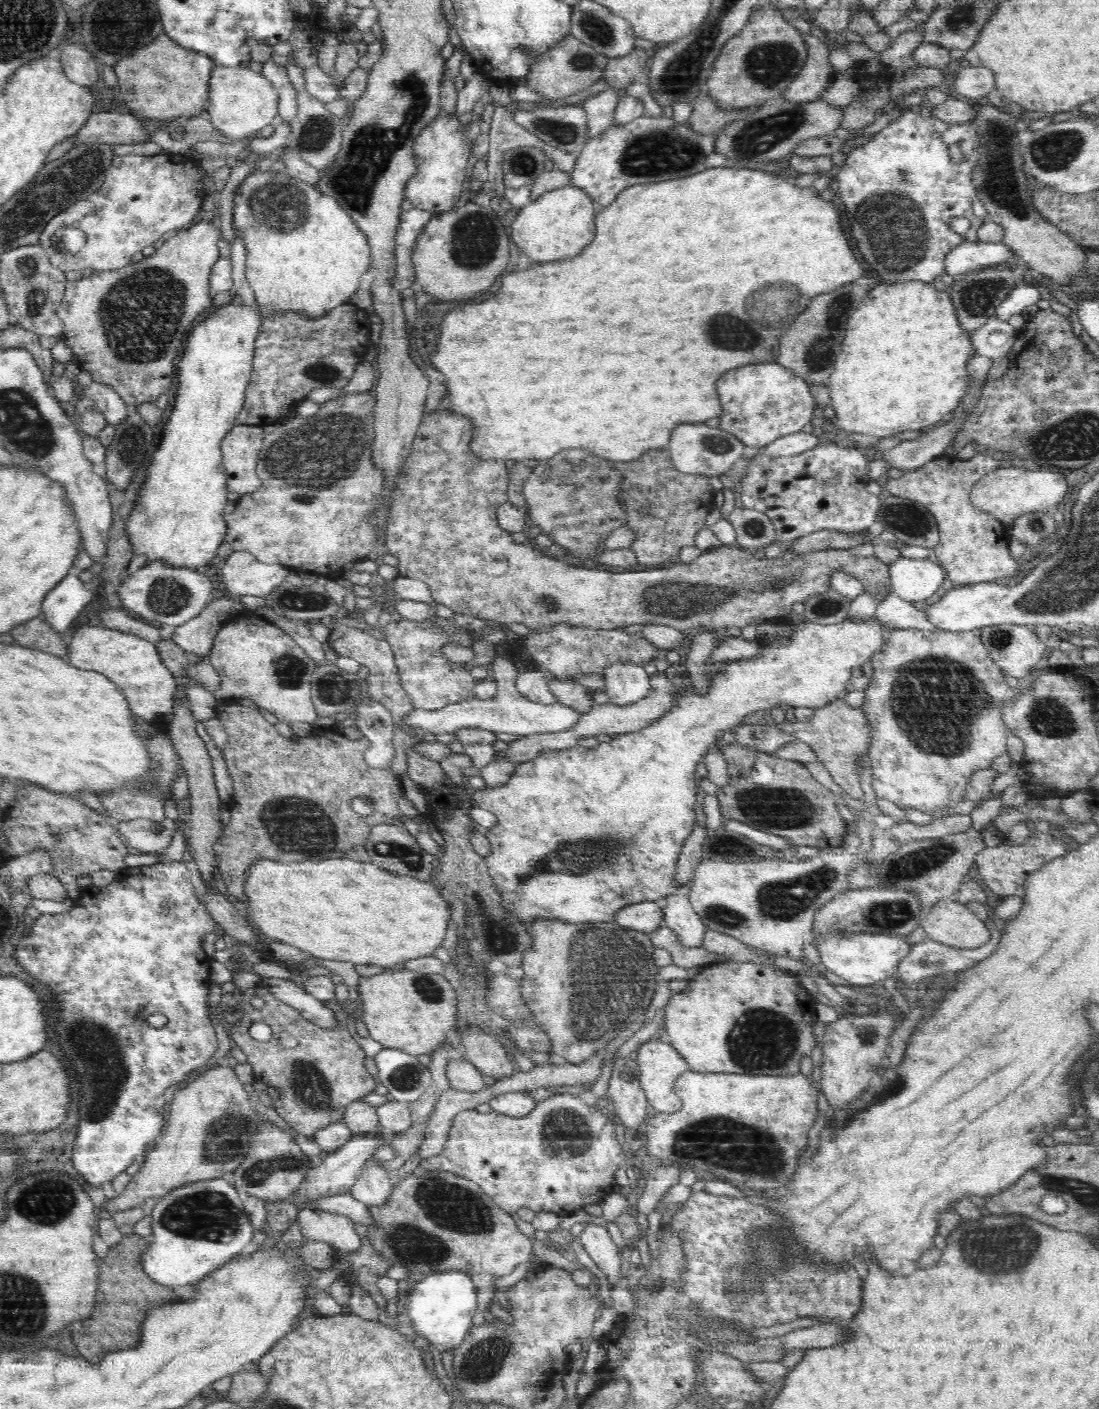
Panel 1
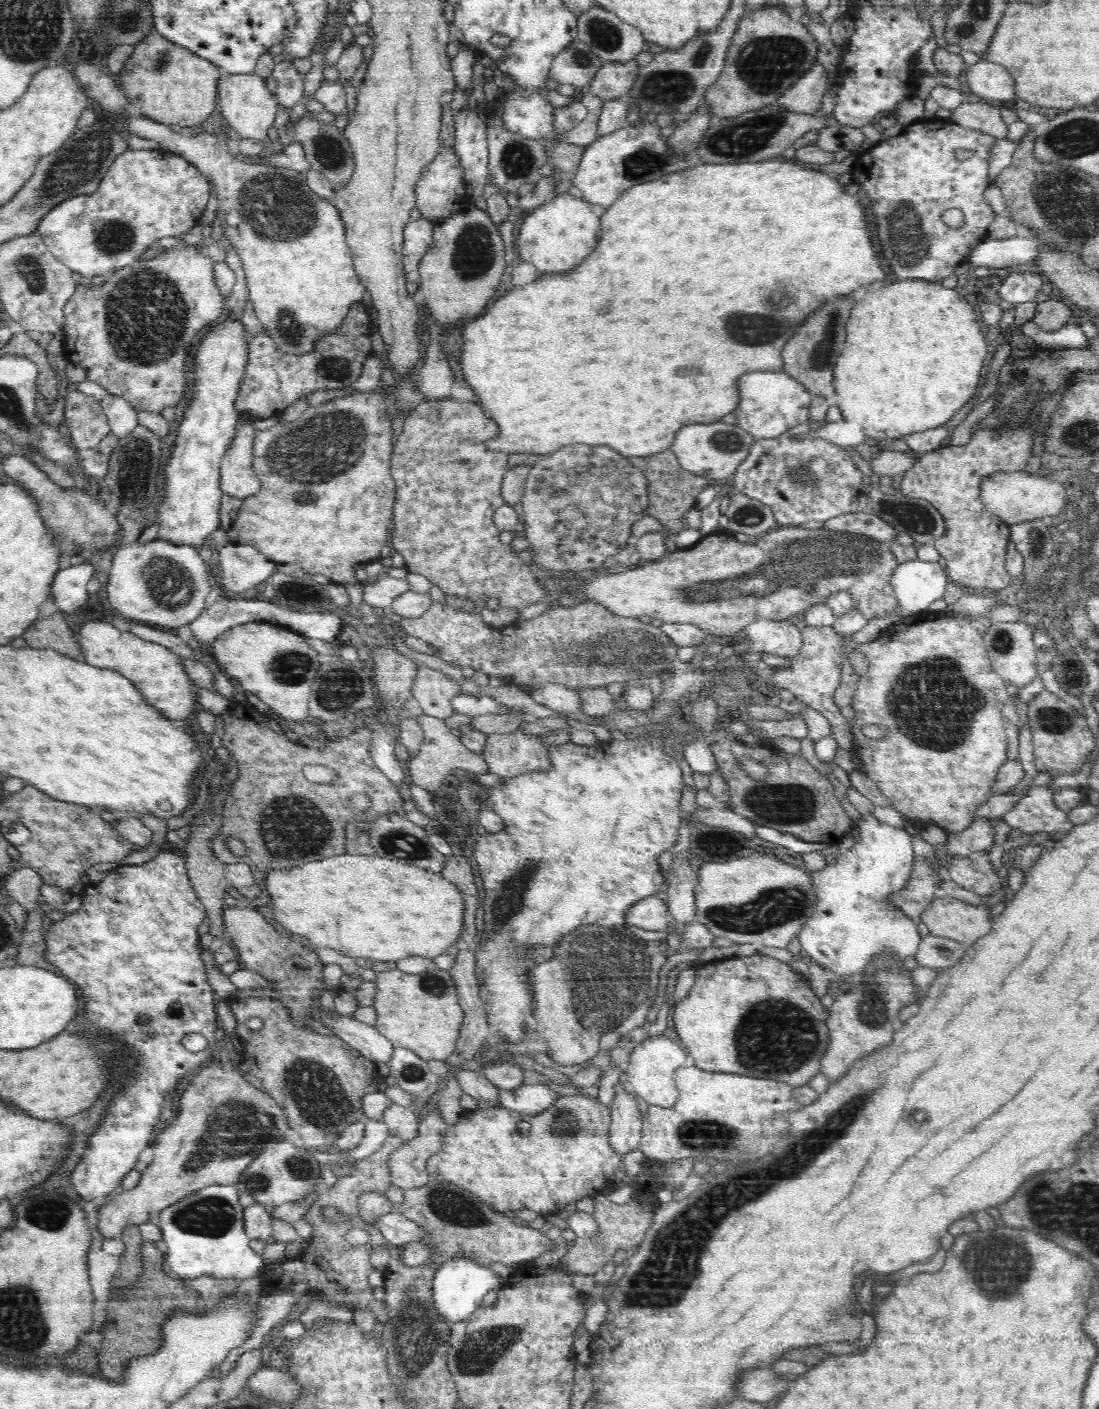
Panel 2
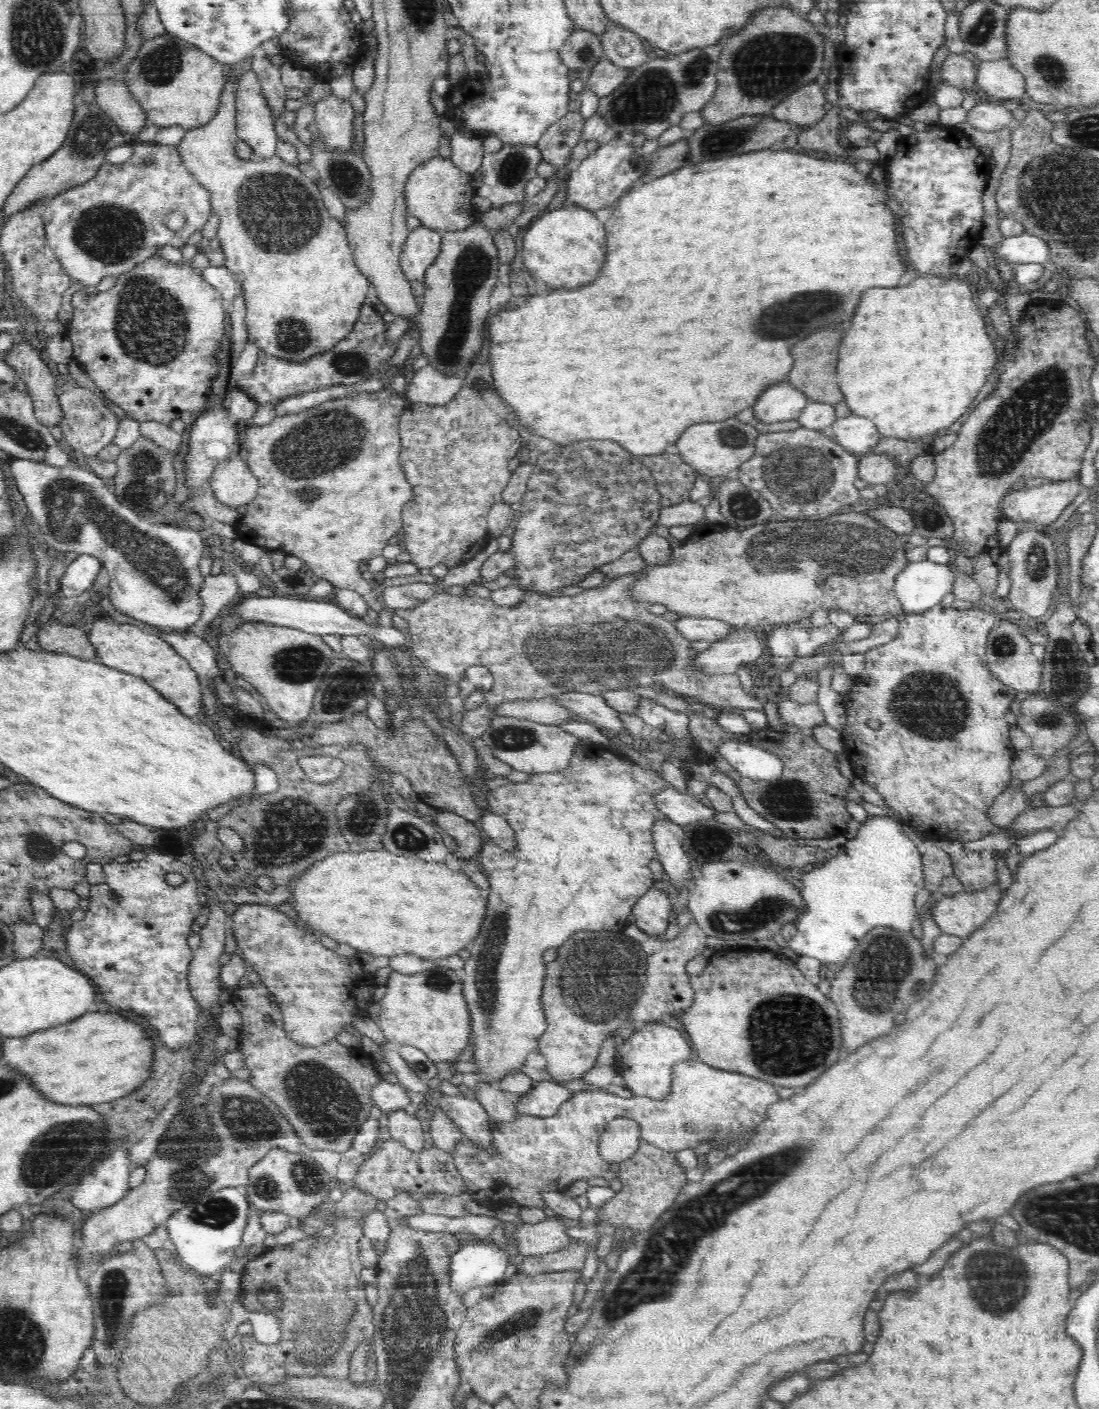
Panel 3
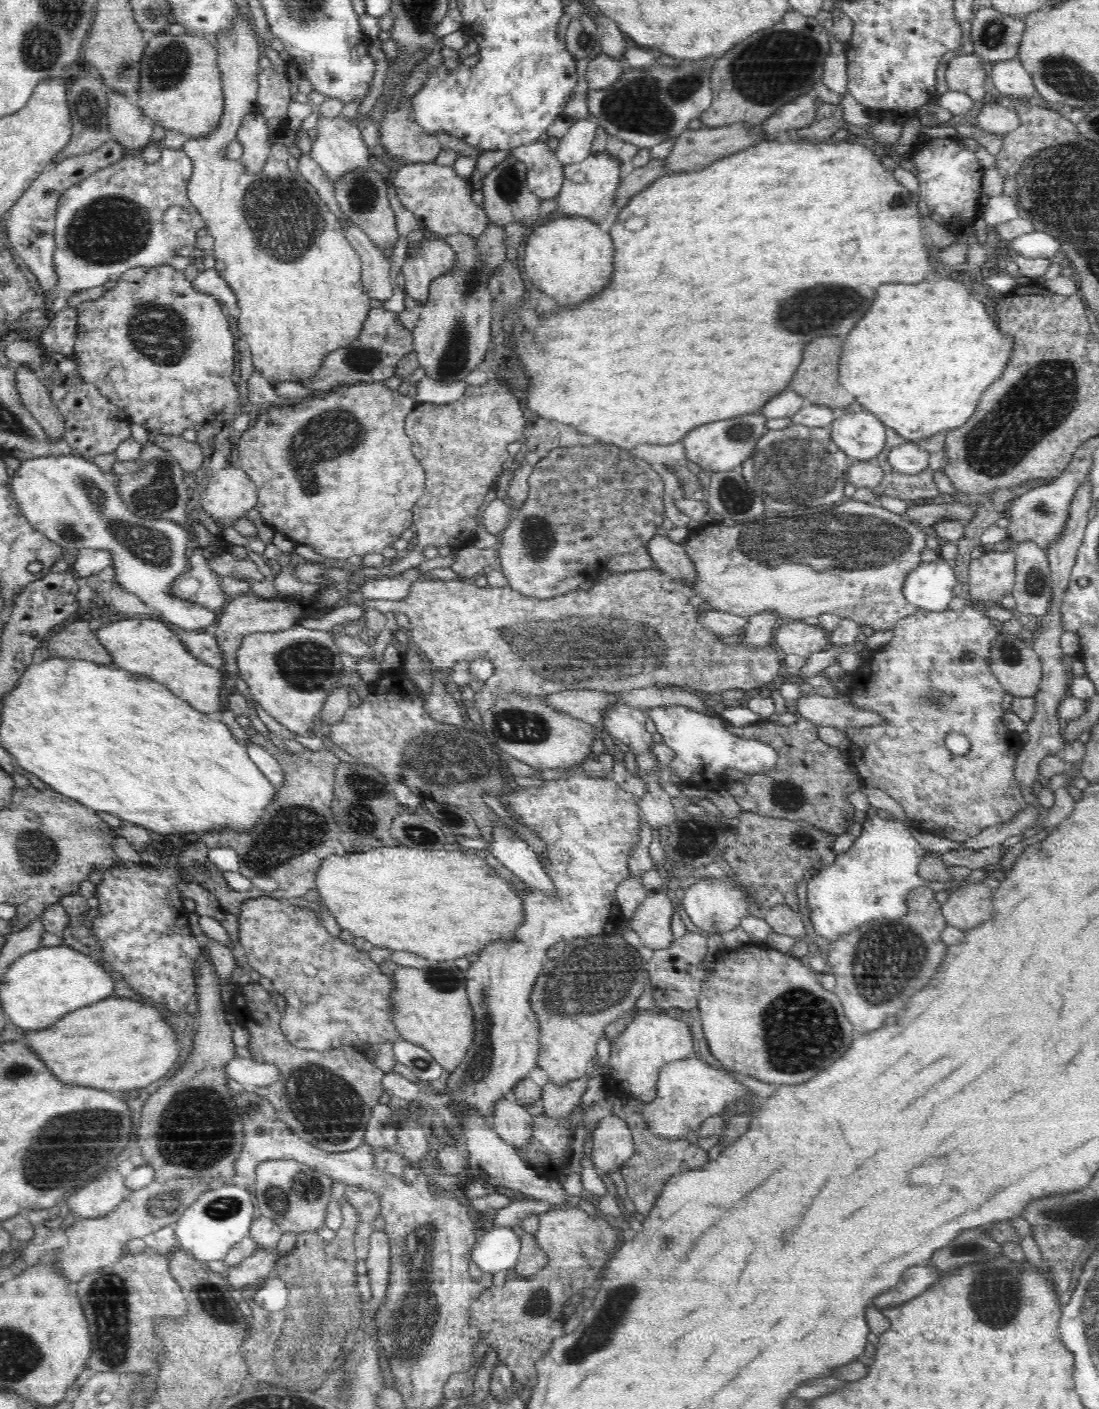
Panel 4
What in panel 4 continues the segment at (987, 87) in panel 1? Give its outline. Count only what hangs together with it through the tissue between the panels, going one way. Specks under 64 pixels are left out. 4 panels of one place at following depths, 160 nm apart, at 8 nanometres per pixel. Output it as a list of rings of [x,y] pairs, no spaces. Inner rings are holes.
[[[1018,58],[989,64],[988,74],[1005,98],[1030,97],[1036,92],[1031,76]]]

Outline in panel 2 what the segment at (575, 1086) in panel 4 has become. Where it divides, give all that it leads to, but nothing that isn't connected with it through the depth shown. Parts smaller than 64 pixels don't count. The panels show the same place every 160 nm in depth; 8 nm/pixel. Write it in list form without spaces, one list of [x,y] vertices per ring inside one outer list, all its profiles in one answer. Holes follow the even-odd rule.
[[[522,1084],[514,1090],[499,1089],[498,1102],[500,1107],[515,1110],[519,1113],[536,1115],[546,1111],[552,1103],[562,1095],[560,1089],[554,1085]]]

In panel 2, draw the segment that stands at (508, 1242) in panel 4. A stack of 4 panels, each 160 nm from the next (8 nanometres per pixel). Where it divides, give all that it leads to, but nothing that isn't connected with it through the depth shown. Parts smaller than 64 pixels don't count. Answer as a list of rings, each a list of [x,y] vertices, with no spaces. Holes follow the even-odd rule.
[[[469,1258],[445,1259],[439,1266],[435,1274],[434,1303],[438,1307],[438,1313],[444,1316],[450,1324],[456,1322],[468,1322],[470,1316],[476,1309],[482,1308],[482,1298],[487,1292],[498,1292],[503,1283],[503,1279],[497,1274],[486,1269],[484,1265],[488,1261],[477,1259],[478,1263],[470,1261]]]

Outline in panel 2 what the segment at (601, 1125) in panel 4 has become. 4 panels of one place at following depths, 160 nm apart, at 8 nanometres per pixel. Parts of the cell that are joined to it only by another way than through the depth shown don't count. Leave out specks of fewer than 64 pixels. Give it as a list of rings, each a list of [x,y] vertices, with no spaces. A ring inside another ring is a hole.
[[[618,1086],[610,1108],[607,1142],[611,1150],[621,1157],[641,1148],[643,1119],[638,1102],[630,1091]]]

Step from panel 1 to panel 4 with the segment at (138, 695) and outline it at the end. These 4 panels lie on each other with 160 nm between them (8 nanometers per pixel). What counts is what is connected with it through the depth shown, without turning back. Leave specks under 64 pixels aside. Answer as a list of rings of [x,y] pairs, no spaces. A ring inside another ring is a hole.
[[[132,618],[114,624],[103,624],[95,629],[94,633],[100,644],[111,653],[113,665],[128,672],[151,677],[200,712],[211,713],[220,708],[222,674],[216,668],[206,666],[194,658],[177,634],[166,627],[166,622],[158,619]]]

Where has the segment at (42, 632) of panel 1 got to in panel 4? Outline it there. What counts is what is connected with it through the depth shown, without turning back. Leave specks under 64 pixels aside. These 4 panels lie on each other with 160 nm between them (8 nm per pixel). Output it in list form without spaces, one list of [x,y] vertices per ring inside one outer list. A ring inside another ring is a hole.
[[[76,620],[65,629],[51,634],[45,641],[50,658],[66,660],[87,660],[99,665],[112,664],[111,653],[100,644],[94,630],[103,624],[88,624]]]

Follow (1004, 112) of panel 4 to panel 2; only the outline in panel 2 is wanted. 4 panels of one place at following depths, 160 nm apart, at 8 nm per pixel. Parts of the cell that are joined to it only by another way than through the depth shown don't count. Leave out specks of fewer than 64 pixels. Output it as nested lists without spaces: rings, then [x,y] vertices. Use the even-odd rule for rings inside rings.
[[[967,98],[960,106],[951,110],[949,120],[960,126],[980,131],[996,138],[1006,138],[1008,136],[1008,125],[1000,117],[998,103]]]

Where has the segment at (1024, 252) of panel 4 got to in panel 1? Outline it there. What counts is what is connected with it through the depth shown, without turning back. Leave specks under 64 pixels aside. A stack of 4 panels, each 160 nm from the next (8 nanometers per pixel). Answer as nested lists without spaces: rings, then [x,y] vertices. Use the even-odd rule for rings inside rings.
[[[1003,242],[962,243],[947,256],[947,274],[958,278],[969,271],[1012,262],[1015,253]]]

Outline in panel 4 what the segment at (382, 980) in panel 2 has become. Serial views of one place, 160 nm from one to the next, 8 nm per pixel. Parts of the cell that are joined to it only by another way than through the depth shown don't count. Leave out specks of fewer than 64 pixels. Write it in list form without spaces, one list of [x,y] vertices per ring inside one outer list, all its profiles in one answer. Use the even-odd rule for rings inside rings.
[[[440,961],[426,968],[398,966],[393,975],[396,991],[392,992],[392,1001],[397,1010],[392,1021],[398,1029],[398,1038],[421,1046],[451,1073],[475,1038],[475,1018],[467,997],[465,972],[454,961]]]

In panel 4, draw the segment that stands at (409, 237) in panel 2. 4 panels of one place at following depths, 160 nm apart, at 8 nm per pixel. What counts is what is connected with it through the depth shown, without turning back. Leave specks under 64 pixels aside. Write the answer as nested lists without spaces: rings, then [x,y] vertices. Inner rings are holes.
[[[424,239],[420,252],[407,252],[400,273],[405,294],[418,304],[426,304],[430,286],[436,279],[454,273],[459,268],[459,258],[444,239]]]

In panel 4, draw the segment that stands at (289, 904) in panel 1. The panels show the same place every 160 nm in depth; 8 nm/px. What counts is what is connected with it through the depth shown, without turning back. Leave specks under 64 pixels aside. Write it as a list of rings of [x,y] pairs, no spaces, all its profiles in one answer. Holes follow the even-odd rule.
[[[392,846],[392,848],[374,848],[370,852],[350,852],[346,856],[332,855],[323,860],[323,865],[319,870],[320,876],[316,876],[316,892],[318,892],[318,898],[322,902],[322,908],[328,910],[332,916],[334,916],[338,926],[346,932],[350,932],[352,936],[356,938],[364,938],[368,940],[372,946],[378,946],[378,948],[390,948],[390,950],[408,950],[408,952],[416,952],[424,958],[438,964],[440,961],[454,961],[454,958],[462,958],[470,952],[478,952],[480,948],[484,948],[490,940],[496,940],[496,938],[508,938],[512,936],[518,926],[522,926],[524,918],[526,918],[524,908],[522,908],[522,900],[518,894],[514,894],[510,890],[510,886],[476,854],[472,854],[472,850],[468,851],[468,854],[460,854],[460,852],[446,852],[446,850],[431,850],[425,847],[412,846],[410,848],[404,848],[404,846]]]

